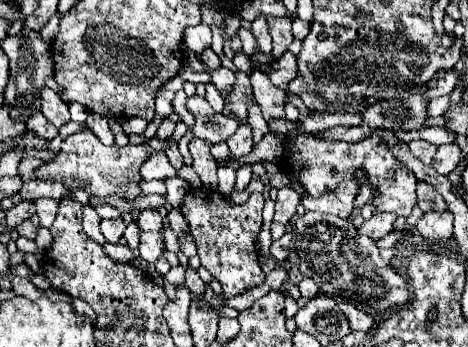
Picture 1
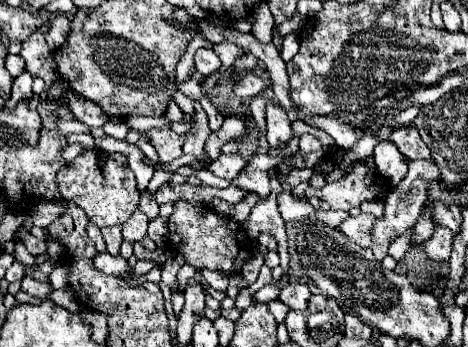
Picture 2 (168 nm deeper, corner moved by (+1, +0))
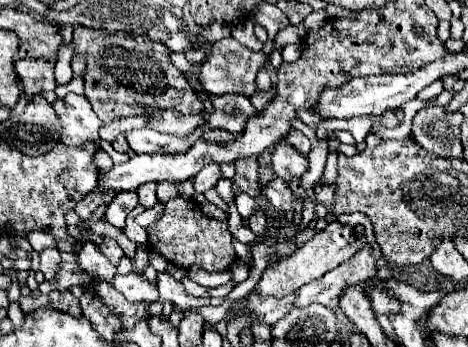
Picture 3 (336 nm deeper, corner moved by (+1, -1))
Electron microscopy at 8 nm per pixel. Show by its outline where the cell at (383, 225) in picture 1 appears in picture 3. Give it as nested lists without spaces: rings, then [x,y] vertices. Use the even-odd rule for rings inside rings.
[[[332,221],[324,231],[316,233],[310,241],[306,241],[300,249],[296,249],[290,257],[284,257],[272,265],[266,267],[266,271],[262,273],[258,285],[254,287],[256,293],[260,295],[272,295],[272,297],[284,297],[294,293],[296,289],[300,289],[302,285],[306,285],[308,281],[322,277],[324,273],[336,269],[342,261],[346,261],[348,257],[352,257],[356,251],[364,249],[368,245],[364,229],[358,227],[348,227],[342,225],[338,221]]]

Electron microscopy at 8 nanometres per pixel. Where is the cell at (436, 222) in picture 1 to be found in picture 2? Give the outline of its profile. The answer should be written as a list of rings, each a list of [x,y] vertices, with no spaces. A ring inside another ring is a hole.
[[[436,226],[434,234],[424,242],[424,250],[432,260],[448,260],[452,250],[452,230],[446,226]]]

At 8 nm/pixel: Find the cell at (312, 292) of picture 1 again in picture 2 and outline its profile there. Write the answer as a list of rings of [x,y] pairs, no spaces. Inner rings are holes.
[[[292,282],[292,284],[286,284],[280,292],[280,300],[290,306],[292,310],[304,310],[308,308],[308,300],[310,300],[312,292],[306,284],[300,284],[300,282]]]

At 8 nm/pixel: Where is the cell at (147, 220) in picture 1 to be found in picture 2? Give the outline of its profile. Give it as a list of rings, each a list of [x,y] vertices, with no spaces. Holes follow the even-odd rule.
[[[142,192],[142,198],[140,198],[140,210],[148,216],[148,220],[158,218],[158,204],[156,204],[154,196],[148,196],[146,192]]]

